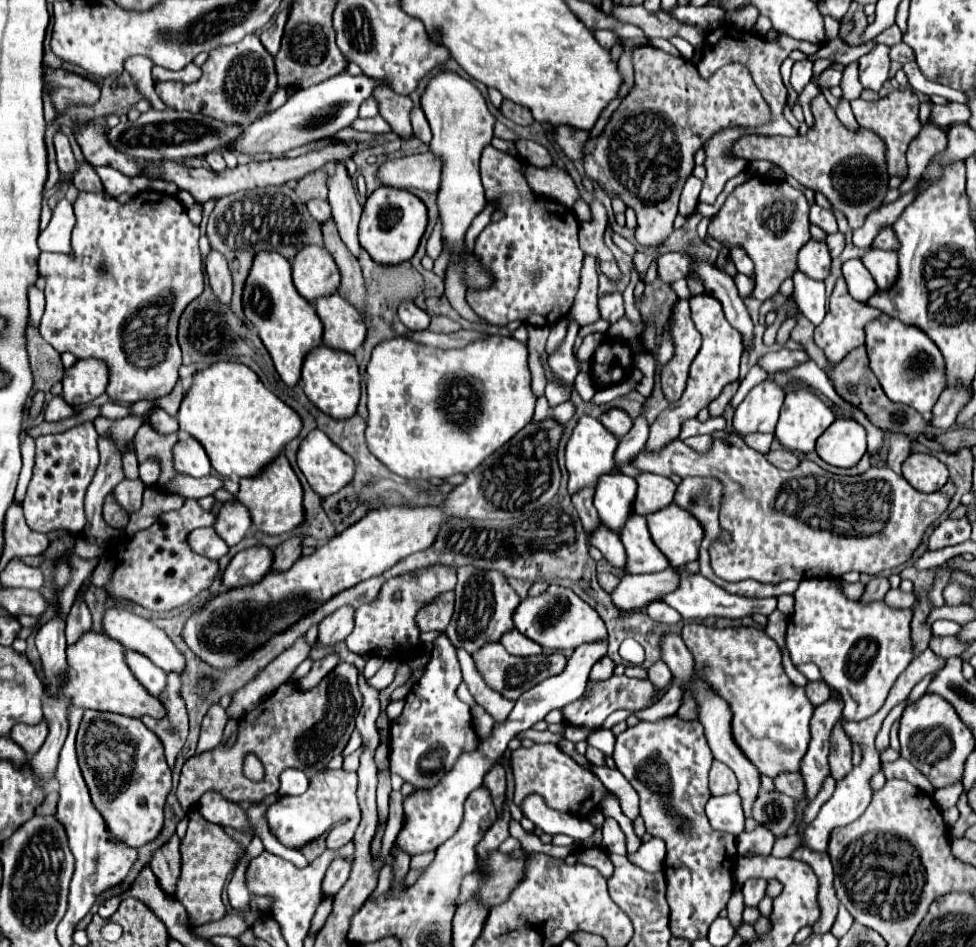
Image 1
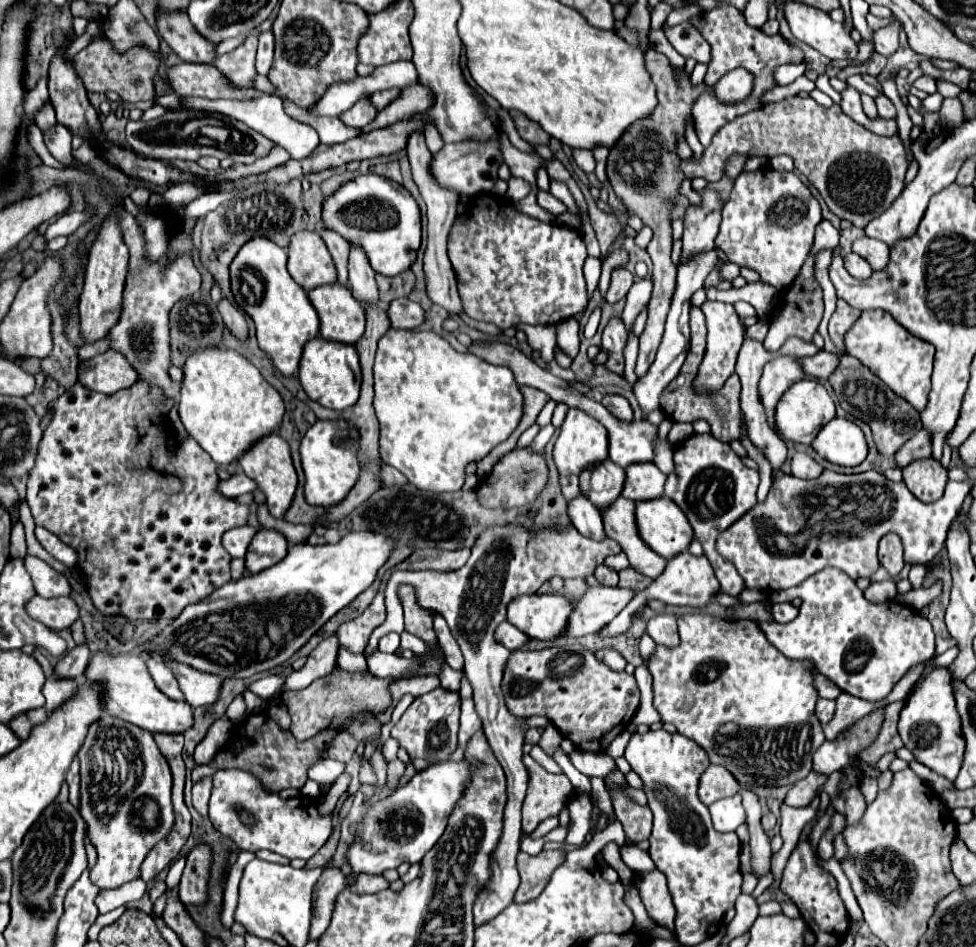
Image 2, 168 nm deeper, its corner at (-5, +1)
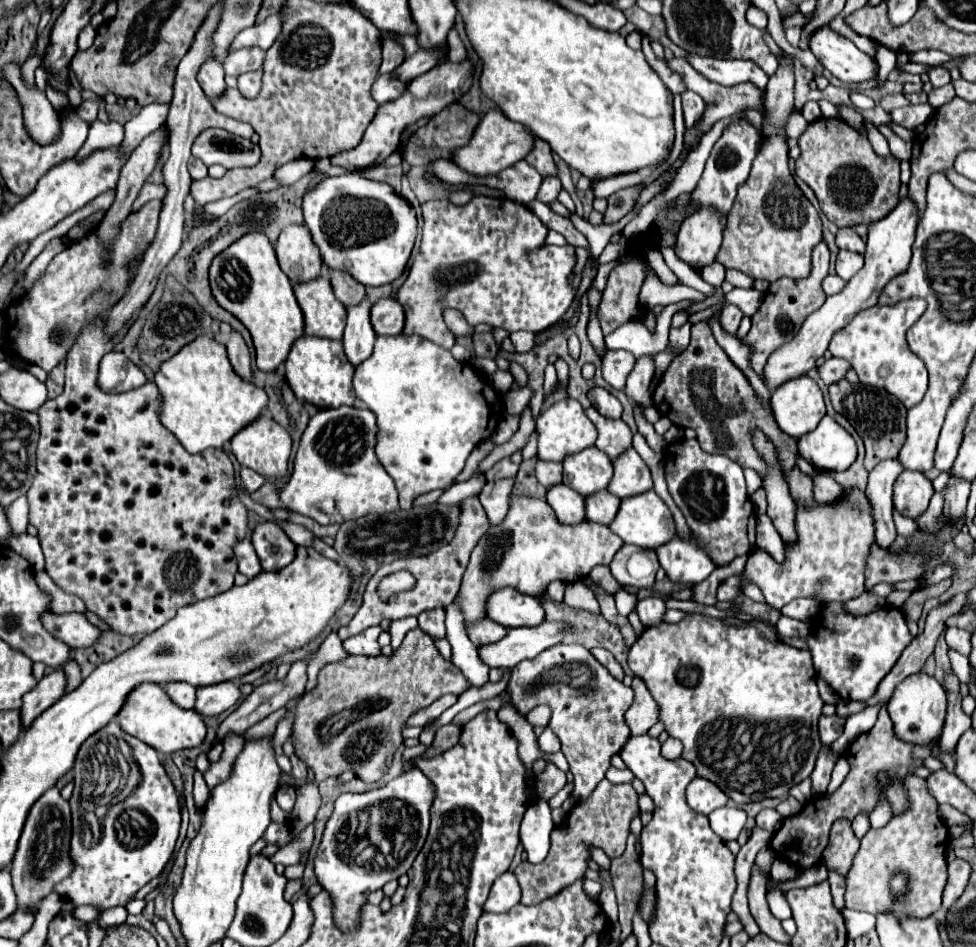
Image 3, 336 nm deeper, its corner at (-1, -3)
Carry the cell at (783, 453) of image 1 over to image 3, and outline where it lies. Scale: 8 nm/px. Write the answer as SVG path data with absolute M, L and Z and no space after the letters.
M826 474L814 476L812 484L814 484L814 500L820 500L824 504L834 502L844 494L844 488L838 482L834 482L830 476L826 476Z

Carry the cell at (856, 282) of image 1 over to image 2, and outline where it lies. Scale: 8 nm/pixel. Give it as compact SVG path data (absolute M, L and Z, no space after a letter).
M854 252L844 256L844 268L848 270L848 274L852 274L858 280L866 280L872 274L870 264L862 256L856 256Z

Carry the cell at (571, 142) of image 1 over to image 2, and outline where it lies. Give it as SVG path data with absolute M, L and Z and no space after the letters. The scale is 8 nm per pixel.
M574 150L574 160L578 164L580 170L584 170L586 174L594 172L594 156L592 152L584 152L584 150Z

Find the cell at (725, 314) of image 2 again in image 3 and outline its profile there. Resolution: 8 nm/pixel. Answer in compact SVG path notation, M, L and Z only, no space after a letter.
M726 304L720 312L720 326L724 328L724 332L736 336L738 332L738 326L740 326L740 320L742 320L742 312L736 308L736 306L730 306Z

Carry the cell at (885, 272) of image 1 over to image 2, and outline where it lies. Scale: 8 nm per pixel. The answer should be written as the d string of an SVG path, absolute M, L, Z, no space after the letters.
M868 236L858 238L852 244L852 252L866 258L874 270L882 270L884 264L888 264L888 256L890 256L890 248L884 242L868 238Z

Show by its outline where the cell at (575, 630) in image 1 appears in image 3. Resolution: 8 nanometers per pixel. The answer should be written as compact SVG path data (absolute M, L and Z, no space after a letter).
M502 588L490 596L488 618L506 628L520 628L538 626L544 622L546 614L544 606L534 596L520 594L512 588Z

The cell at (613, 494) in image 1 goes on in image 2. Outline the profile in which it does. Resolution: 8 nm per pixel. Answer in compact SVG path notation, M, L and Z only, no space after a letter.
M602 460L594 466L588 466L580 474L582 494L600 510L604 504L612 504L620 496L624 486L624 468L612 464L612 460Z

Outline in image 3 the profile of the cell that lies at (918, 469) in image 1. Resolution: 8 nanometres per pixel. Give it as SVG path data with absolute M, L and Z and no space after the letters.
M904 470L894 484L894 506L908 518L920 516L934 494L932 482L922 472Z

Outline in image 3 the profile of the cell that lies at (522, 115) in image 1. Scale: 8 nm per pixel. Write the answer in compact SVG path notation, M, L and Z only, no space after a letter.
M534 136L534 146L530 150L530 154L524 158L530 166L534 166L542 176L548 174L556 174L556 164L552 160L552 148L548 148L548 142L544 142L542 138Z

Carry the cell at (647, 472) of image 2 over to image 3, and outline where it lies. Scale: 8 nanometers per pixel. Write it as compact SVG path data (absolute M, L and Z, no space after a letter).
M630 448L614 462L614 478L608 486L608 492L612 492L618 498L638 496L652 490L652 476L648 466L642 462L638 452Z

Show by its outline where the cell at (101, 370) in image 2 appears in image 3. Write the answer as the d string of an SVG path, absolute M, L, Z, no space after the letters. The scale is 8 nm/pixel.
M108 352L100 360L98 384L104 392L120 394L138 388L144 382L146 382L144 372L134 362L130 362L122 352Z

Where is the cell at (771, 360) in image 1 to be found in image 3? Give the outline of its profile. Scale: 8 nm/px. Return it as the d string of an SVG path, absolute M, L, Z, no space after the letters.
M828 358L822 366L818 366L818 374L824 380L824 384L834 384L838 380L844 378L846 370L850 368L850 364L846 360L840 358Z

